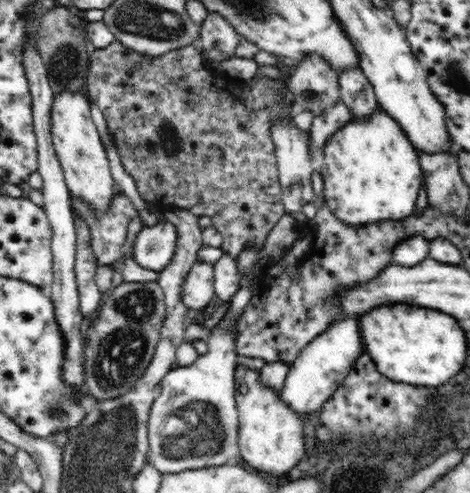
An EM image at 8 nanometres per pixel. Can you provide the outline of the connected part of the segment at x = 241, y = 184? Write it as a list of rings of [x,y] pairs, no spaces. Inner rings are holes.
[[[114,40],[108,47],[104,47],[104,49],[91,49],[90,52],[90,58],[89,58],[89,67],[88,67],[88,76],[87,76],[87,83],[84,90],[87,91],[87,94],[90,96],[90,101],[92,100],[98,107],[100,108],[102,114],[104,114],[104,118],[106,119],[106,122],[108,124],[108,132],[112,137],[113,143],[115,145],[115,148],[117,150],[117,153],[120,157],[121,163],[129,175],[134,179],[134,182],[136,183],[136,188],[138,190],[138,193],[143,198],[144,203],[146,203],[147,209],[151,209],[152,212],[160,212],[167,208],[171,208],[171,211],[174,213],[178,213],[180,208],[186,208],[186,210],[190,210],[195,215],[202,216],[207,215],[211,218],[212,225],[216,226],[216,229],[222,234],[223,242],[221,245],[221,249],[224,252],[228,252],[232,258],[234,258],[234,261],[237,260],[237,255],[246,247],[246,246],[252,246],[252,248],[262,248],[264,247],[265,239],[268,237],[268,234],[270,233],[270,230],[272,227],[274,227],[274,224],[285,214],[285,207],[283,206],[283,203],[281,202],[282,199],[282,189],[280,184],[280,178],[279,178],[279,171],[277,168],[277,157],[276,157],[276,150],[275,145],[273,144],[273,139],[271,138],[270,129],[272,129],[272,121],[274,119],[280,119],[280,117],[283,117],[287,123],[292,123],[292,118],[294,116],[293,109],[291,109],[290,105],[287,105],[288,102],[290,102],[289,96],[291,95],[289,93],[287,85],[280,81],[272,80],[268,77],[262,77],[259,81],[255,81],[252,83],[252,85],[246,86],[246,83],[249,82],[244,81],[245,87],[235,87],[234,85],[230,85],[230,82],[227,83],[227,81],[222,81],[222,79],[214,79],[212,75],[210,75],[210,70],[208,71],[206,69],[205,65],[205,59],[202,53],[202,50],[198,46],[198,44],[193,44],[187,47],[182,47],[178,50],[173,50],[168,52],[165,55],[162,55],[160,57],[150,57],[146,54],[141,54],[136,51],[133,51],[132,49],[129,49],[128,47],[125,47],[122,42],[118,40]],[[176,79],[180,79],[180,87],[184,87],[184,81],[186,83],[198,83],[198,87],[202,89],[202,91],[167,91],[168,83],[172,81],[172,83],[176,83]]]

